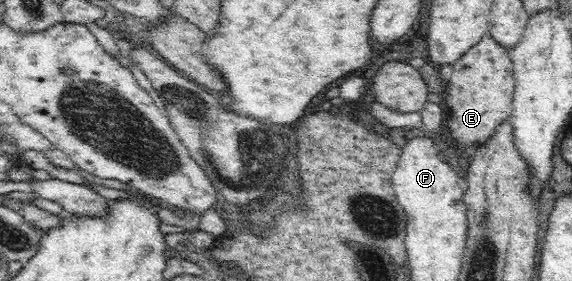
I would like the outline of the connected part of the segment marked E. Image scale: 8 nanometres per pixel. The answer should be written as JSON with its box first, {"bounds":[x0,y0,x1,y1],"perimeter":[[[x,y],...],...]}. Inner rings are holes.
{"bounds":[442,35,515,152],"perimeter":[[[485,35],[481,42],[474,44],[452,66],[453,74],[445,84],[442,94],[442,105],[446,110],[446,129],[449,135],[449,146],[454,147],[454,152],[468,147],[472,149],[479,144],[485,144],[497,130],[499,124],[510,122],[510,112],[513,100],[515,81],[513,78],[513,63],[508,51],[504,49],[489,35]]]}

